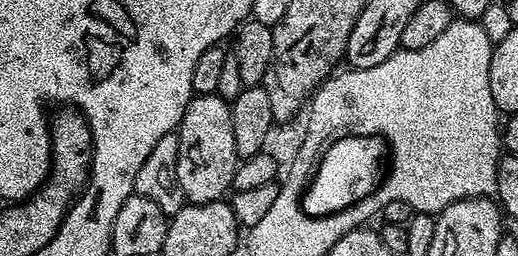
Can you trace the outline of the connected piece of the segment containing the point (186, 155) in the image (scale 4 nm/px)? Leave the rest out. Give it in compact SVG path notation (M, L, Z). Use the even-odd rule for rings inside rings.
M216 94L192 95L177 131L177 182L181 182L184 201L187 204L208 204L224 199L232 191L241 159L233 142L230 103Z

